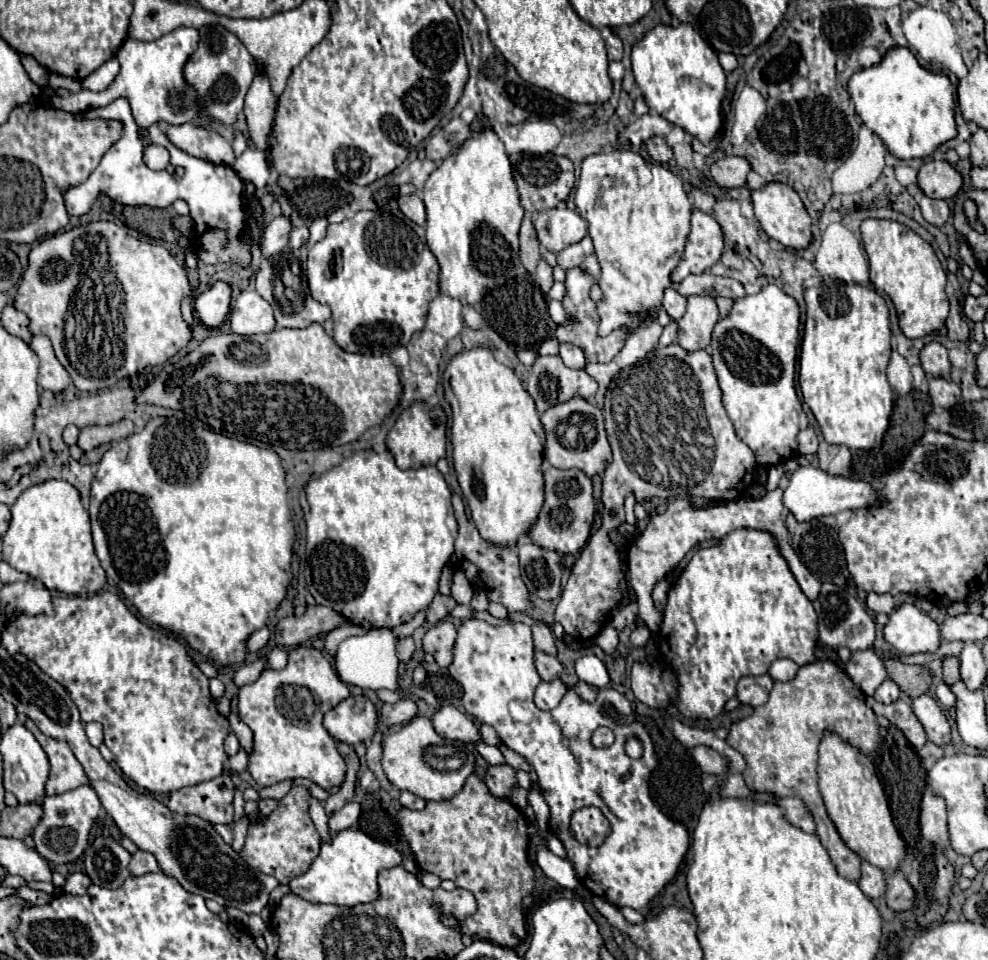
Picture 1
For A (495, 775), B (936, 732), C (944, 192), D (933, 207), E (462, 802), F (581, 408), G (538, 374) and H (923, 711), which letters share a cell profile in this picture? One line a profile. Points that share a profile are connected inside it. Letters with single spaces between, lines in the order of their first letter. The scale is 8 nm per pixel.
A
B H
C
D
E
F
G

